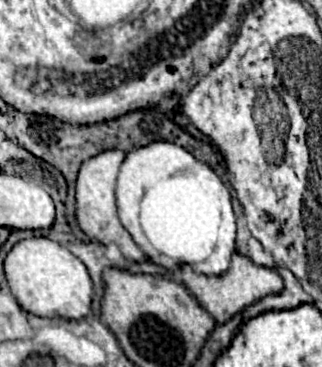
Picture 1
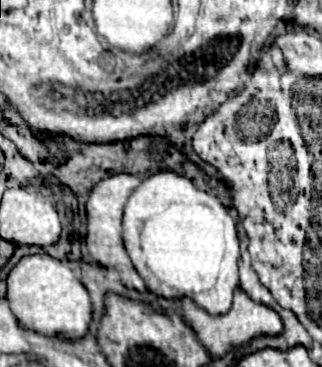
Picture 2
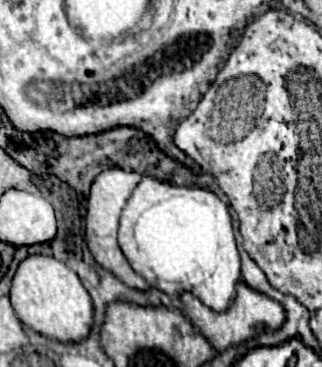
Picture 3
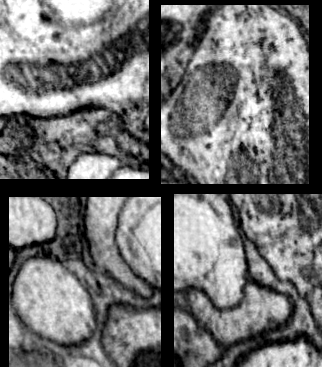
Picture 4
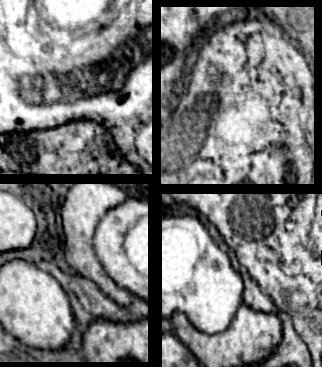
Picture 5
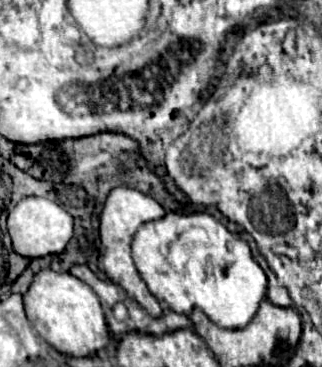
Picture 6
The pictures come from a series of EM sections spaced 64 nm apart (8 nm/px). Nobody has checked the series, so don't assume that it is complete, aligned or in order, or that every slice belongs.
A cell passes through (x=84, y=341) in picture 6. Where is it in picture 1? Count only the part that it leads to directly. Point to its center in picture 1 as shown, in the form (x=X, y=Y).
(x=46, y=279)

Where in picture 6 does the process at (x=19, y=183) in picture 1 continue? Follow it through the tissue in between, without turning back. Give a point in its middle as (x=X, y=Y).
(x=38, y=227)

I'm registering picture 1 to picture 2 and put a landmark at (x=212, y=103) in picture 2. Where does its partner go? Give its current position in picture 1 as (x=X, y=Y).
(x=197, y=74)

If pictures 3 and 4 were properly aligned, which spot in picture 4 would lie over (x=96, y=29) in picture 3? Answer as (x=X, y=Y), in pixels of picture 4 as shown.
(x=66, y=9)

